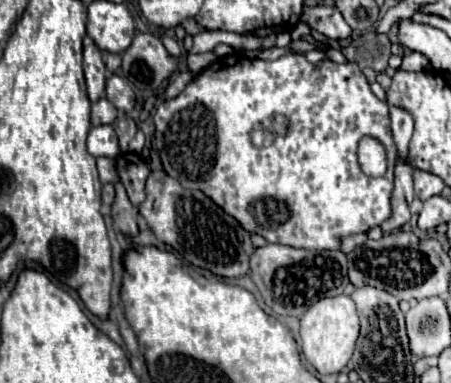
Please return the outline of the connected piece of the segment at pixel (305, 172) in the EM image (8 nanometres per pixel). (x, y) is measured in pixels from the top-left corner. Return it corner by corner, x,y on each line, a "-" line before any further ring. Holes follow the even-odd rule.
296,51
274,61
232,53
198,73
178,97
166,99
156,109
154,125
156,151
164,171
184,187
194,183
246,231
262,235
268,243
310,251
338,249
340,237
366,233
390,217
396,145
390,131
388,103
370,91
362,69
352,61
342,65
334,61
308,63
304,53
-
254,131
268,135
264,147
252,145
250,135
-
362,137
374,137
386,147
386,175
366,177
362,173
358,163
358,143

